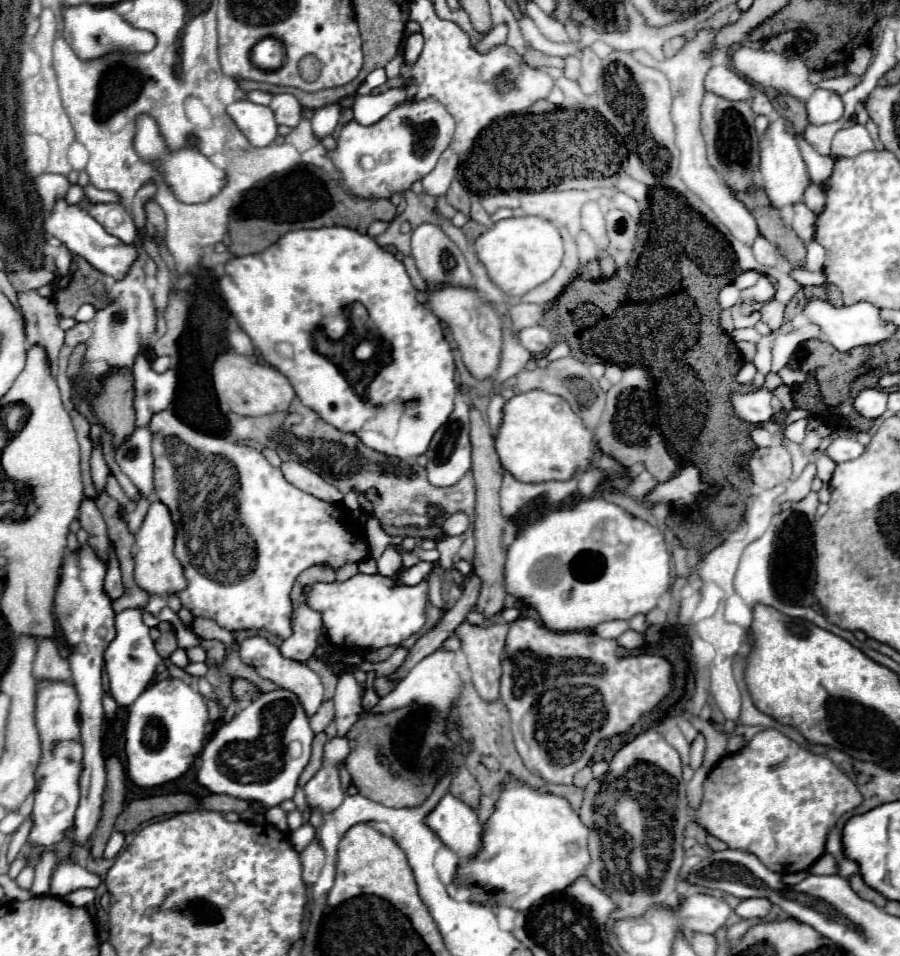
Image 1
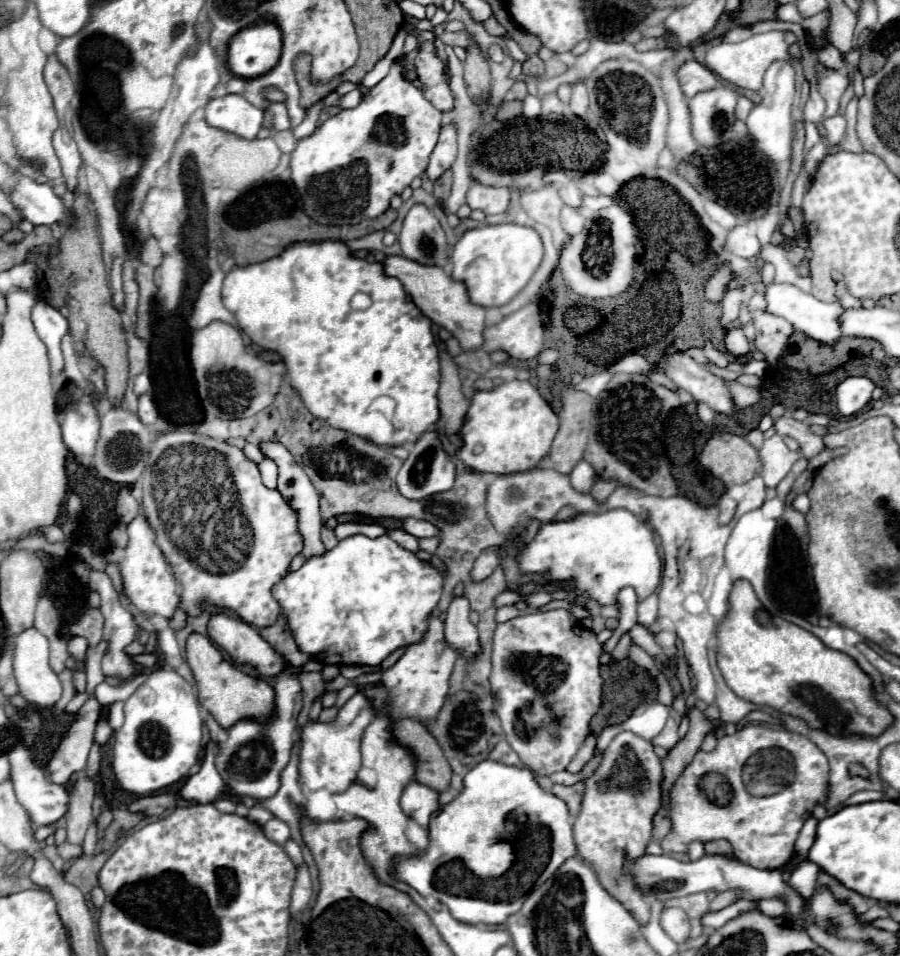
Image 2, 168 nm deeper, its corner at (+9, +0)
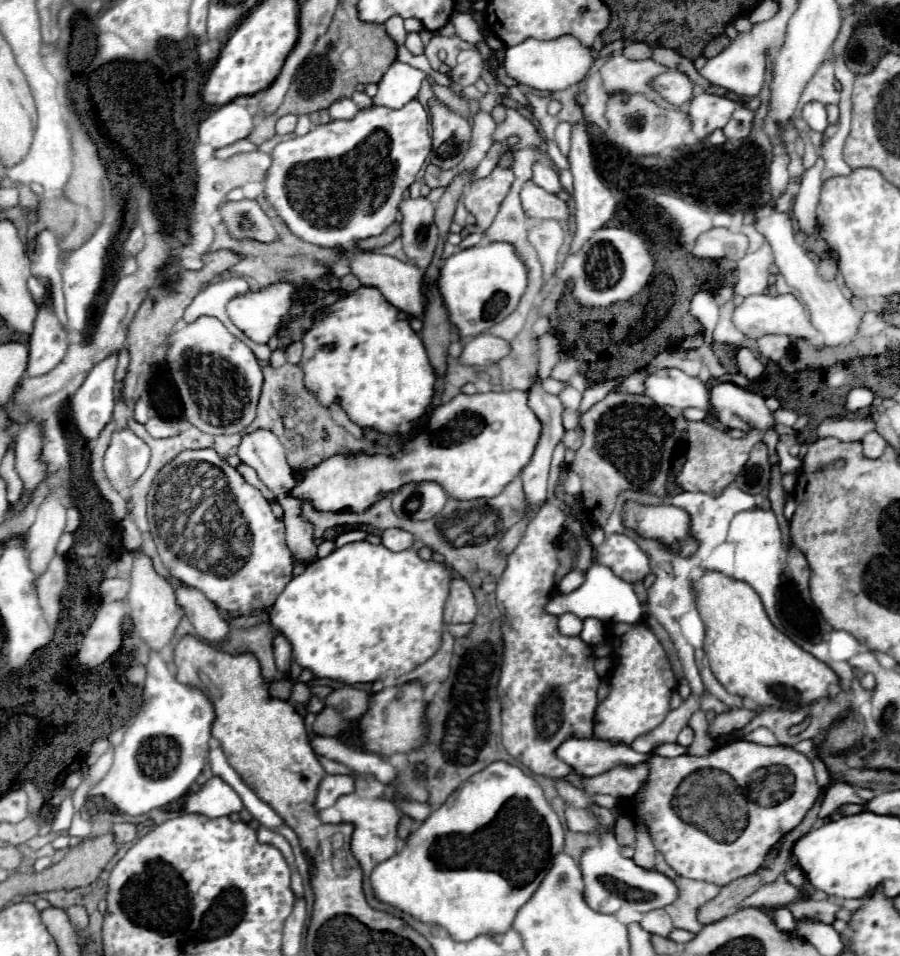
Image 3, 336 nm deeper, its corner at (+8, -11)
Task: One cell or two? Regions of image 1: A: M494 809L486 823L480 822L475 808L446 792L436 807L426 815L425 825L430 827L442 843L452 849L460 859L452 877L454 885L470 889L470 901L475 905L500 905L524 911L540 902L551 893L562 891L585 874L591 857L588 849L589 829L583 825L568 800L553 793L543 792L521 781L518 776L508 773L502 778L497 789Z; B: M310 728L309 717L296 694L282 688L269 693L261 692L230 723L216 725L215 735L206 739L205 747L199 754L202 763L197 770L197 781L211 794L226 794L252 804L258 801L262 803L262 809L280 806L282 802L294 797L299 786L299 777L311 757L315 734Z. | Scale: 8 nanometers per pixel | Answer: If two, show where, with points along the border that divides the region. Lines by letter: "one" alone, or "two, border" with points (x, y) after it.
A: two, border (483, 823), (477, 850), (471, 856), (467, 856), (464, 859)
B: one

